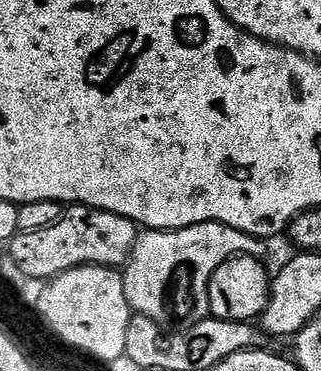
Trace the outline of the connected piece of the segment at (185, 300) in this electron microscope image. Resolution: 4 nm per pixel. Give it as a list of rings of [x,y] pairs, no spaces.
[[[200,223],[187,229],[155,229],[139,236],[130,260],[124,266],[124,295],[133,312],[170,327],[174,317],[183,326],[190,326],[210,317],[208,287],[216,267],[233,257],[265,258],[267,242],[249,237],[227,225]]]

